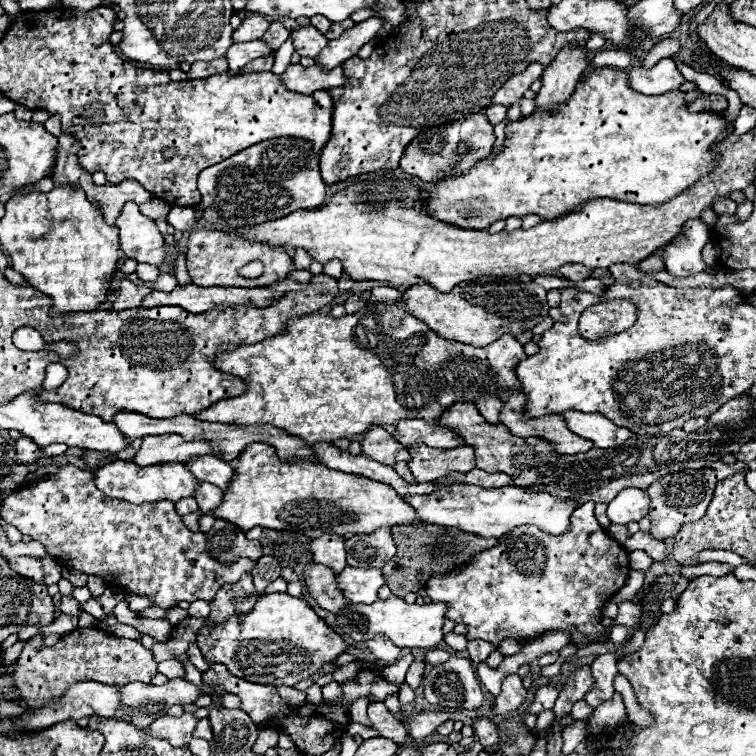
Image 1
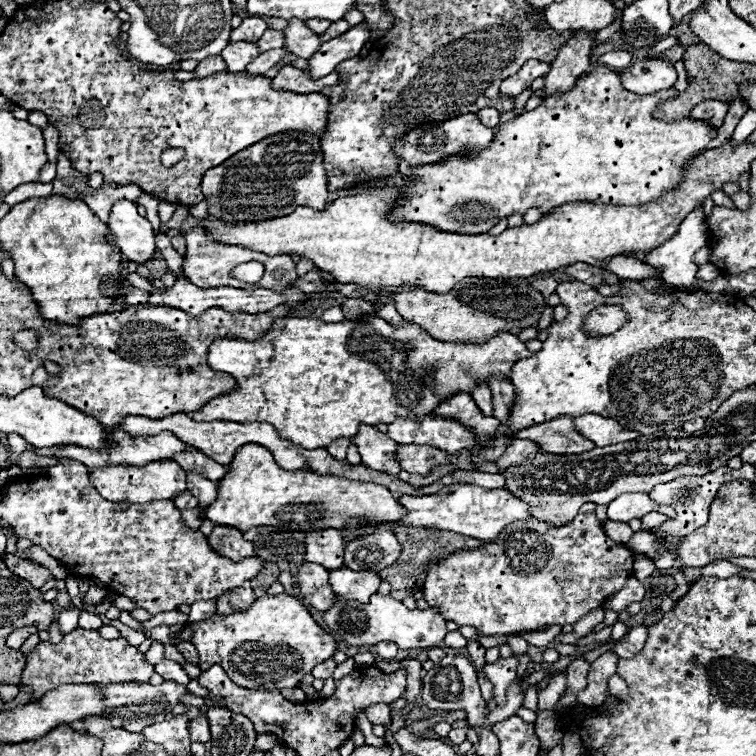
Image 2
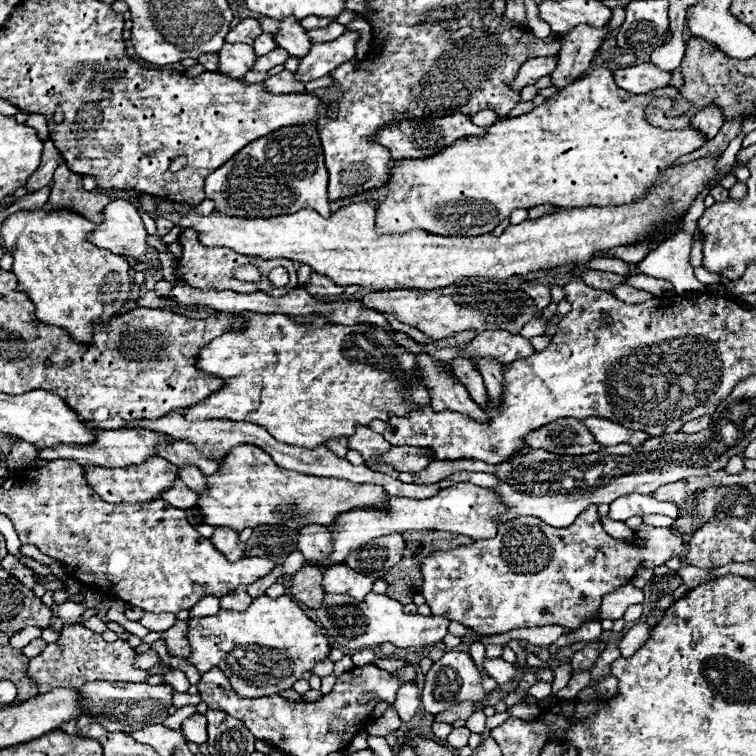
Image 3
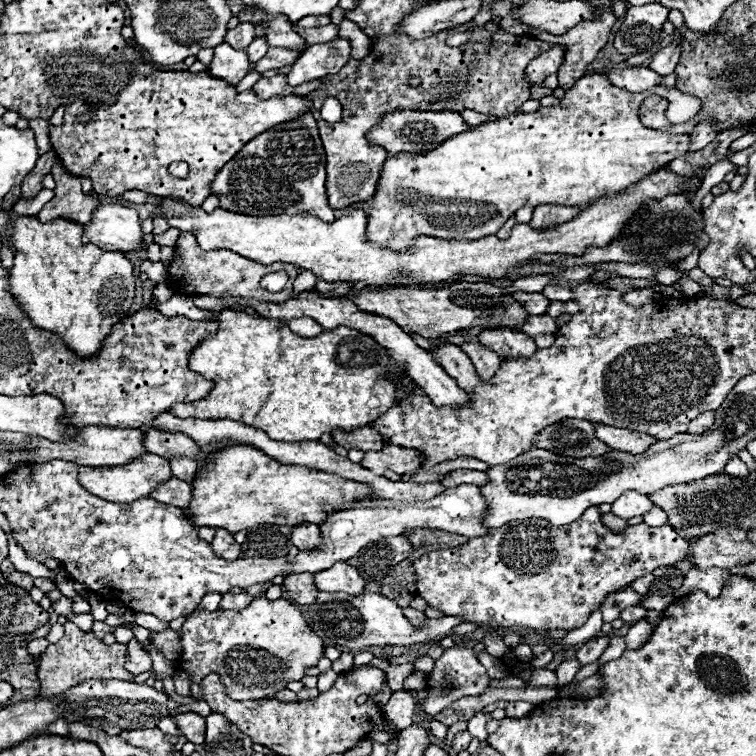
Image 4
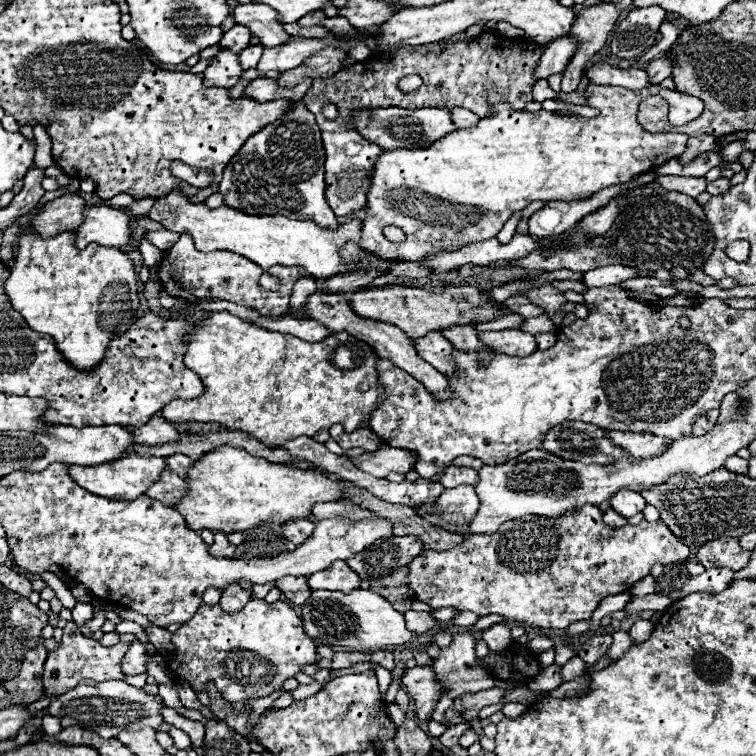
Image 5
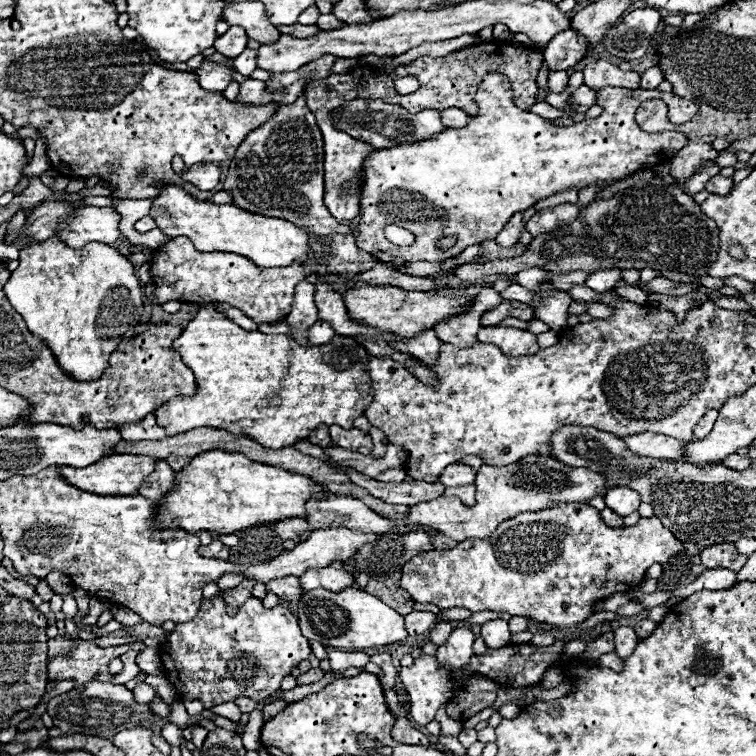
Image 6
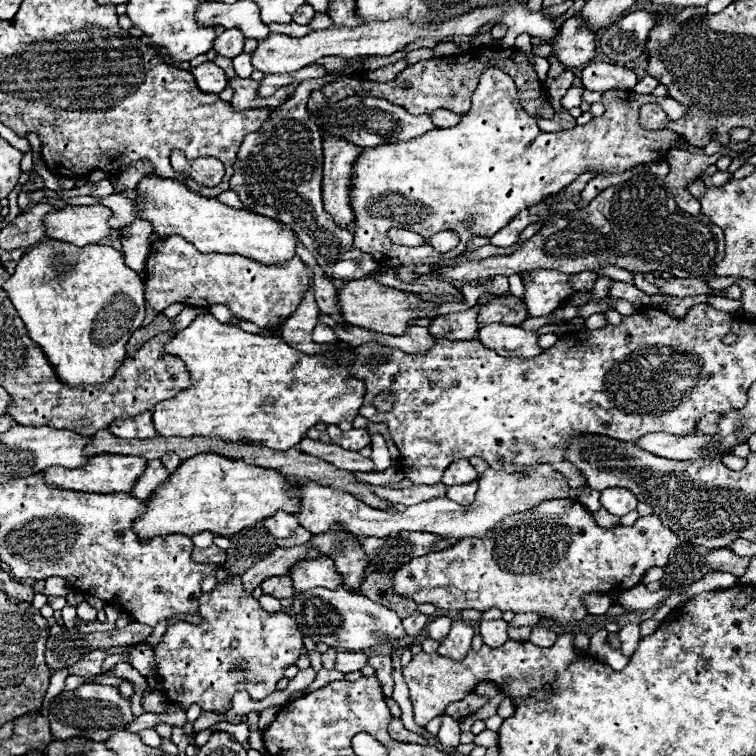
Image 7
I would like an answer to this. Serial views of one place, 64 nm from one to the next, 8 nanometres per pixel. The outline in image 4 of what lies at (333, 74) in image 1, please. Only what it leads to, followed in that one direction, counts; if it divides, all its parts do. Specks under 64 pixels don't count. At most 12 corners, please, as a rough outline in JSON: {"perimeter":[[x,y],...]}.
{"perimeter":[[286,74],[260,78],[254,90],[260,98],[272,96],[306,96],[322,86],[304,82],[304,86],[290,86]]}

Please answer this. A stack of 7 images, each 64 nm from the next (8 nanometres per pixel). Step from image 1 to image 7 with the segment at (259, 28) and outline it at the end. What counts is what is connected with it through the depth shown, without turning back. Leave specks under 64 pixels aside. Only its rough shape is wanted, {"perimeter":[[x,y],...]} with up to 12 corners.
{"perimeter":[[230,28],[214,42],[220,56],[234,58],[242,52],[244,34]]}

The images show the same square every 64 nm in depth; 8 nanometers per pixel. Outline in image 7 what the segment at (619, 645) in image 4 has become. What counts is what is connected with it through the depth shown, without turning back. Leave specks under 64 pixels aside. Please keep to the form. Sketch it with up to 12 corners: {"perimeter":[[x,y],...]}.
{"perimeter":[[626,624],[618,632],[620,652],[632,656],[640,642],[640,626]]}

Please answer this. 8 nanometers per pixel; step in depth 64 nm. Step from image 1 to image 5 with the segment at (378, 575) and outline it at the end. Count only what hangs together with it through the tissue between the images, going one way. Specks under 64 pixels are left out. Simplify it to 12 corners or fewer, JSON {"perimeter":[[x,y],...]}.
{"perimeter":[[346,562],[308,576],[312,590],[358,590],[360,576]]}

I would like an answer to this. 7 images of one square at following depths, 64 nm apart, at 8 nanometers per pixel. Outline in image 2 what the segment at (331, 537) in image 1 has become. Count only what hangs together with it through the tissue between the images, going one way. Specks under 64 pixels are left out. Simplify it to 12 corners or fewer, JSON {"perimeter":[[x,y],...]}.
{"perimeter":[[338,530],[306,536],[306,560],[328,570],[344,566]]}

